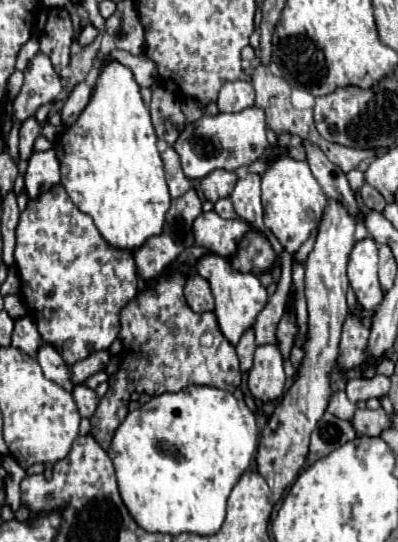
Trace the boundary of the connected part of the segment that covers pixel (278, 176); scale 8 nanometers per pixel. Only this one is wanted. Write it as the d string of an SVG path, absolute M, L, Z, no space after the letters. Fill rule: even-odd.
M281 155L267 167L267 171L261 175L261 191L263 191L265 229L269 229L279 239L283 249L293 257L321 221L327 197L323 195L317 179L313 177L309 163L297 161L289 155Z

